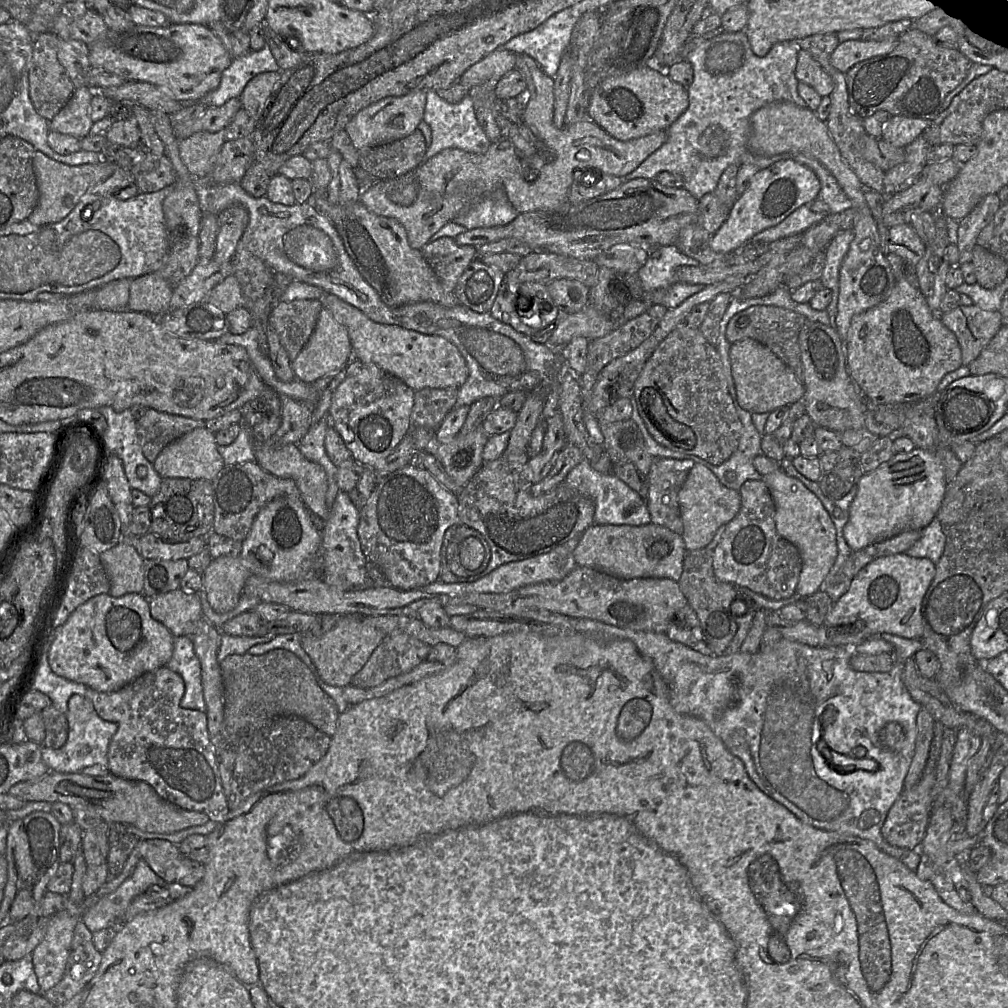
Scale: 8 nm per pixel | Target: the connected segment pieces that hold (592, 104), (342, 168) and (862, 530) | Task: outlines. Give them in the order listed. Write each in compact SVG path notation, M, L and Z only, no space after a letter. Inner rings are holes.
M644 66L625 75L608 77L594 88L590 93L588 117L614 138L628 141L667 130L686 111L688 106L687 88L673 81L661 68Z
M335 149L327 157L332 178L328 187L328 201L332 204L351 204L359 201L361 184L343 156Z
M915 448L909 453L895 454L874 471L864 473L858 481L857 493L849 507L848 521L843 528L846 543L852 551L857 551L904 531L922 530L936 517L946 491L943 466L932 452Z

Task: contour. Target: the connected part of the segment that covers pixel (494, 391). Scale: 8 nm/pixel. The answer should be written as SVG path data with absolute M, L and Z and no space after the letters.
M239 183L225 184L218 189L220 196L215 196L207 190L198 192L199 207L205 209L205 214L218 215L226 208L234 205L243 206L249 215L249 222L242 234L241 241L249 252L264 261L276 274L289 280L303 282L317 286L324 291L334 294L348 304L361 310L369 319L385 325L396 325L423 334L438 335L452 342L464 357L469 375L465 383L459 388L458 398L454 408L471 406L484 397L501 398L507 393L525 391L531 393L550 379L557 367L561 366L563 357L560 351L551 349L546 344L534 342L530 337L518 332L512 326L494 318L489 312L478 313L467 306L458 303L453 307L446 307L434 302L425 301L391 307L386 305L361 276L354 262L347 253L344 242L332 222L320 213L311 201L284 205L271 202L266 196L253 197L249 195Z

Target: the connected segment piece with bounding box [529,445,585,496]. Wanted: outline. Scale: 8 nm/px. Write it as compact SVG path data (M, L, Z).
M566 445L558 454L555 465L548 476L530 485L530 494L540 496L553 490L563 483L568 473L584 459L583 453L577 447Z

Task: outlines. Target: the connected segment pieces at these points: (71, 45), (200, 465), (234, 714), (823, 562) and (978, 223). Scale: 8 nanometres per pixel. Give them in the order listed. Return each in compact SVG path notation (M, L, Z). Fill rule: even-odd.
M60 39L57 56L74 87L87 86L86 75L92 68L88 56L88 46L80 40Z
M195 428L175 439L159 453L152 463L162 478L188 478L212 481L225 466L218 453L215 433L203 428Z
M274 649L259 656L249 655L247 652L231 654L219 666L224 687L224 721L229 732L245 732L277 717L297 716L329 737L336 733L340 713L335 701L320 687L309 667L289 650Z
M779 468L762 477L775 504L775 525L780 536L797 547L802 558L802 570L795 594L808 596L819 591L830 572L836 556L836 529L829 513L818 497L798 479L791 477Z
M989 194L958 224L958 267L970 262L977 236L993 219L1002 202L997 194Z

